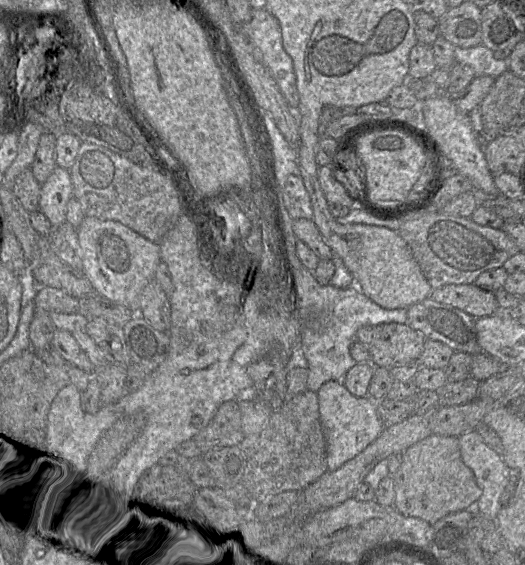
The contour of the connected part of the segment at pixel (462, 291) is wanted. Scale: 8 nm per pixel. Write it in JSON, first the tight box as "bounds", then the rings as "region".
{"bounds":[433,284,502,318],"region":[[[450,284],[433,289],[433,300],[458,308],[473,318],[481,318],[502,312],[494,292],[485,291],[475,284]]]}

